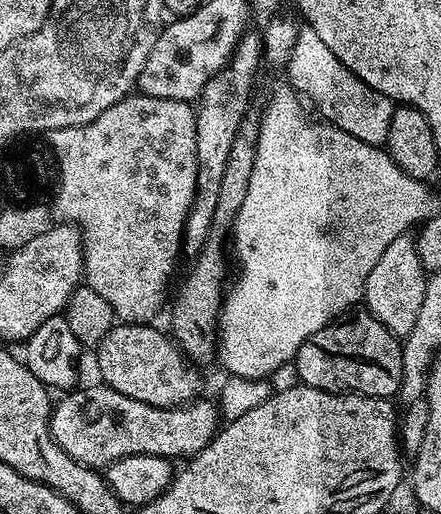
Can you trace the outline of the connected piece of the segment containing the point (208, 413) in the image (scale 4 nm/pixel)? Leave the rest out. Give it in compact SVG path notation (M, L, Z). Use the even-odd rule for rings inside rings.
M97 384L86 386L83 390L74 388L65 396L57 399L50 416L50 434L76 460L85 466L105 468L111 462L120 460L124 456L160 456L171 460L189 460L205 448L214 439L220 429L220 411L213 401L202 402L195 400L184 406L169 406L156 408L152 404L144 404L140 400L132 400L132 396L124 396L124 392L116 392L111 386Z

